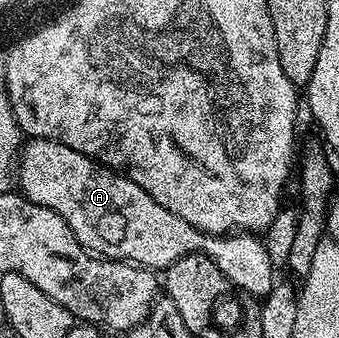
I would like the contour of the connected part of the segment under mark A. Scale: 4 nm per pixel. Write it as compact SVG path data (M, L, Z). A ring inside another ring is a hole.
M44 138L24 141L17 155L17 186L23 197L33 204L41 204L57 212L57 216L61 216L61 220L69 224L79 242L104 258L126 260L144 268L166 268L186 254L202 252L209 256L209 260L213 260L213 264L217 264L217 268L221 268L234 289L236 286L237 289L244 290L244 295L266 296L277 281L275 270L271 267L271 254L255 239L258 237L254 233L236 232L226 236L202 234L200 230L193 228L193 224L185 224L181 216L168 214L165 208L161 208L161 204L157 204L157 200L153 200L153 196L145 192L145 188L133 184L133 180L129 180L124 174L116 174L108 166L77 152L77 148L69 148L69 144Z

